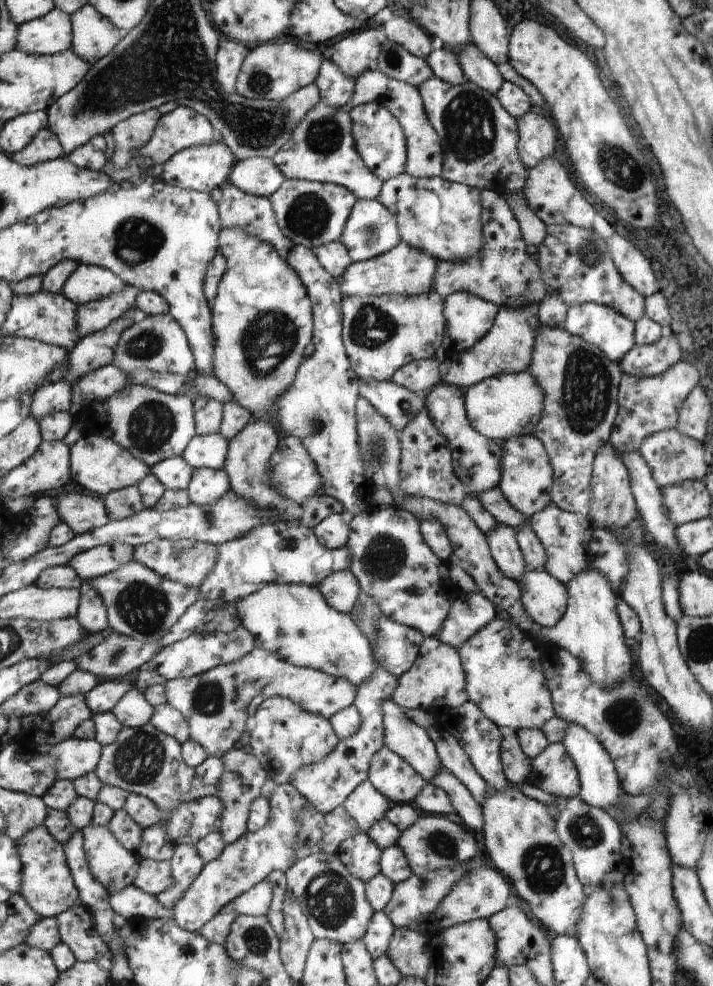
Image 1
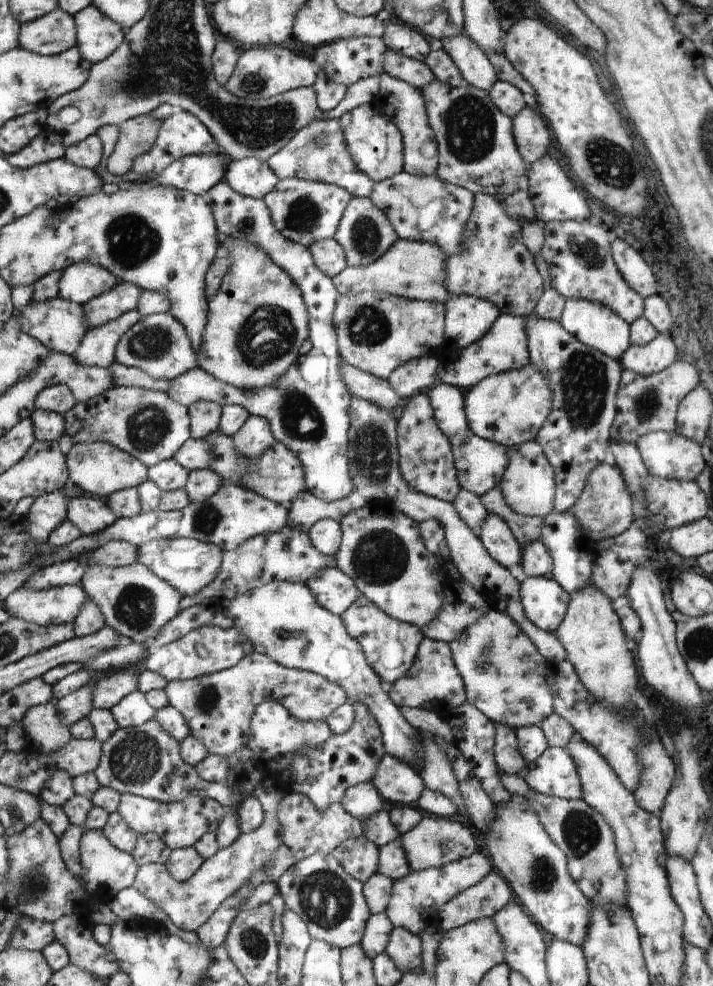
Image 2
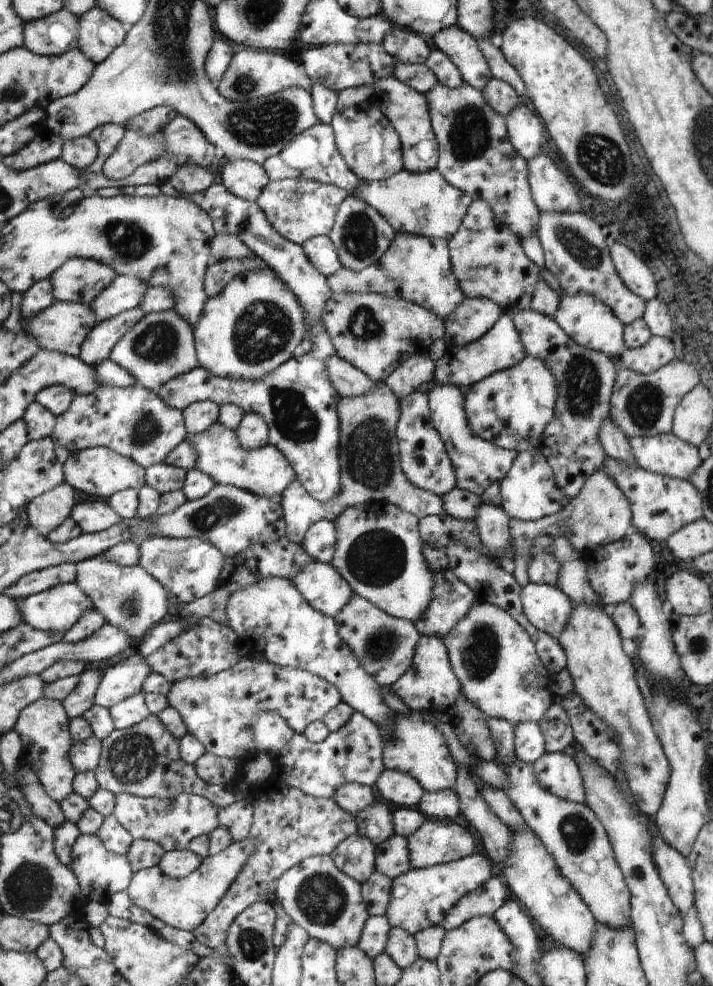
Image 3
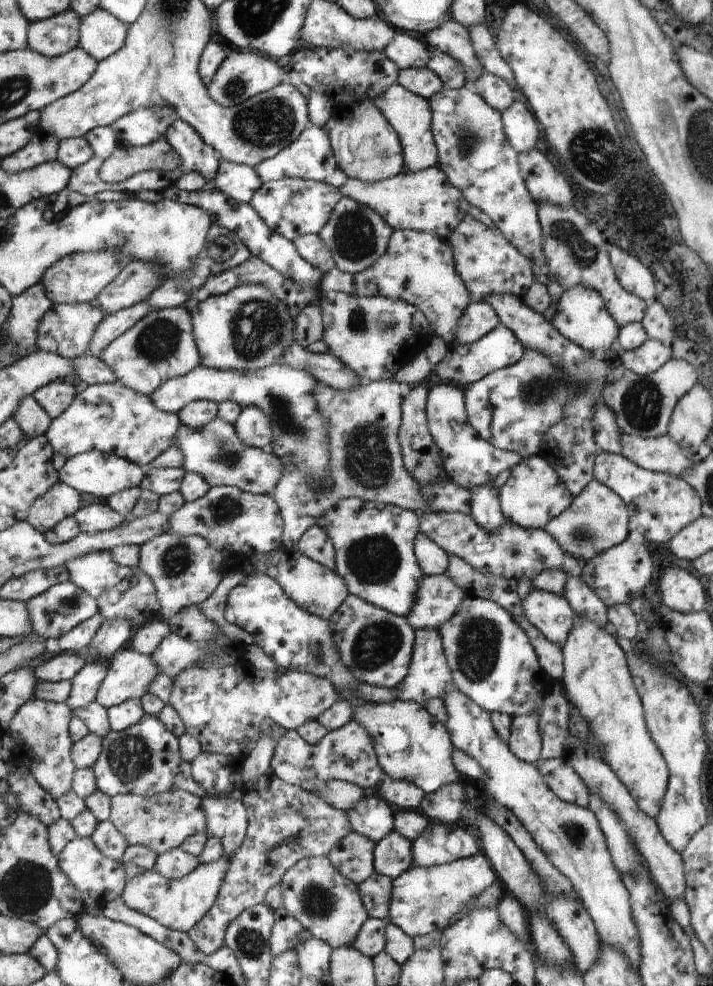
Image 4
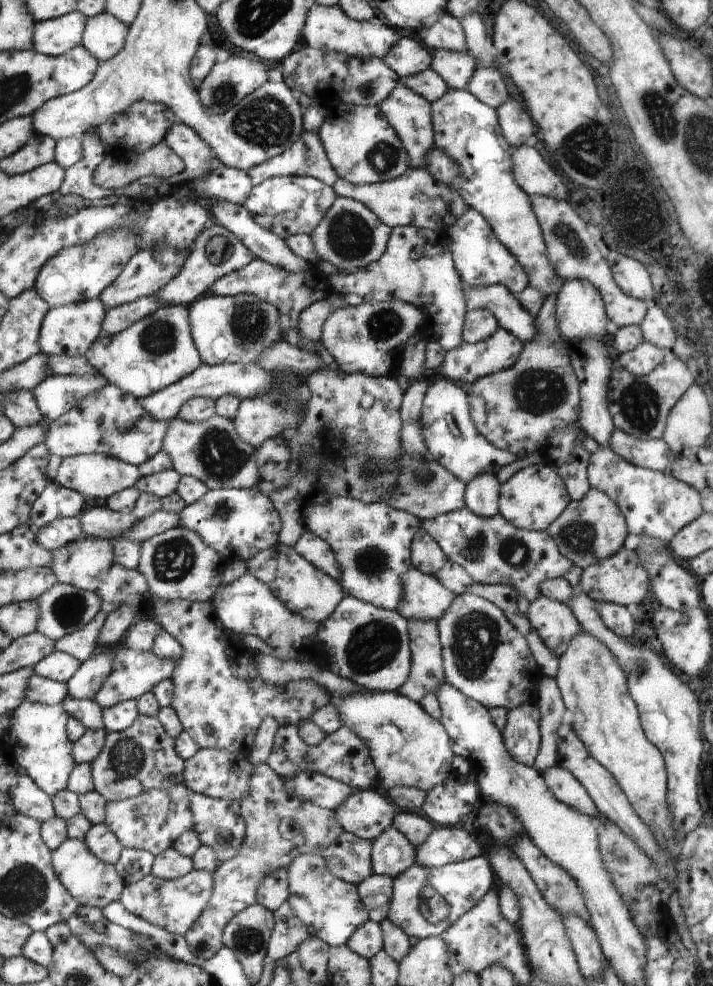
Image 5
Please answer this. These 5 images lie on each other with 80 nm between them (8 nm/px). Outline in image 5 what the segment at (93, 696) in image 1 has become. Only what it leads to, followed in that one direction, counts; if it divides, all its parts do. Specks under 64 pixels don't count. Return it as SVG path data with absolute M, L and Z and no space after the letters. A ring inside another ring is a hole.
M119 646L116 650L114 671L108 676L101 690L93 698L101 707L111 707L119 702L140 698L151 691L160 681L170 679L179 665L178 660L156 656L151 650L140 652Z

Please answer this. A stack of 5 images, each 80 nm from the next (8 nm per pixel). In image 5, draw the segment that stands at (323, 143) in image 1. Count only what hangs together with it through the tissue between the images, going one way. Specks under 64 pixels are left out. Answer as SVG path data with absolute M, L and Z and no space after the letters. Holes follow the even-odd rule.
M303 132L300 139L280 155L248 170L254 185L283 176L312 177L332 186L339 177L325 155L316 133Z

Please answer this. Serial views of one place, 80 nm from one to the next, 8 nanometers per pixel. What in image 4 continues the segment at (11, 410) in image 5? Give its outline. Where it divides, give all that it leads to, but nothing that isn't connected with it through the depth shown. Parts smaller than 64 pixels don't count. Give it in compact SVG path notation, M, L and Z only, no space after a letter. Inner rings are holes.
M35 395L27 396L15 414L15 419L22 425L28 438L45 435L52 424L51 416L40 404Z

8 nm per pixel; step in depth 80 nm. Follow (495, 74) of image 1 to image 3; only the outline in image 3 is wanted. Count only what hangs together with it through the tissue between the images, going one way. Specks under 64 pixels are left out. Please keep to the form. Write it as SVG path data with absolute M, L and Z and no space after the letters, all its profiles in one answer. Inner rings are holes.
M456 24L438 31L436 35L431 37L431 40L438 49L445 52L446 56L449 56L450 60L457 65L466 84L479 91L483 90L487 80L492 76L485 56L477 48L477 40L471 34L468 34Z

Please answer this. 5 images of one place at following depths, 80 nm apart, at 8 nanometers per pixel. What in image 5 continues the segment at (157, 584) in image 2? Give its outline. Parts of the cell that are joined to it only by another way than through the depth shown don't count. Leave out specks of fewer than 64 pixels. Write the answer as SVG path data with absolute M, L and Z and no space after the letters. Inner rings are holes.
M83 536L66 546L58 547L51 553L51 561L46 567L54 573L57 582L96 593L101 600L101 610L106 614L110 614L122 605L134 605L137 619L153 618L152 593L149 591L149 583L145 575L138 569L126 569L122 564L118 564L112 542Z

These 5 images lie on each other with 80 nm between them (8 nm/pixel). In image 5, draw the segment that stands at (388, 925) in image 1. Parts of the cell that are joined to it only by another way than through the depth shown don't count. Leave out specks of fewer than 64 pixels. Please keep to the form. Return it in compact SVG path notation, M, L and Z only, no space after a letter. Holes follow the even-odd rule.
M369 918L349 936L345 945L358 953L358 956L370 960L384 947L384 930L380 923Z

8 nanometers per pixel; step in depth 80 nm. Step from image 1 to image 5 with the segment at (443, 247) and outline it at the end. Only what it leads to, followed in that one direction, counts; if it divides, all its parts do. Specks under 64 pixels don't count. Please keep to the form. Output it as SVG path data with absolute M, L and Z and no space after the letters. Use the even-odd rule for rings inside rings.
M410 168L396 179L380 183L352 184L337 178L331 186L338 197L360 201L371 209L391 229L394 227L413 226L427 228L437 233L448 231L450 225L466 210L468 206L458 192L449 189L425 169Z

